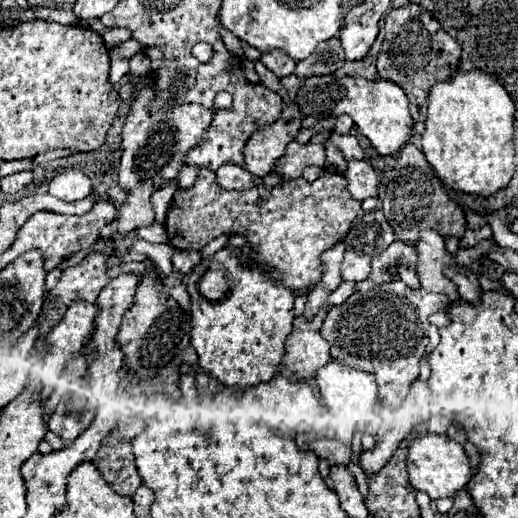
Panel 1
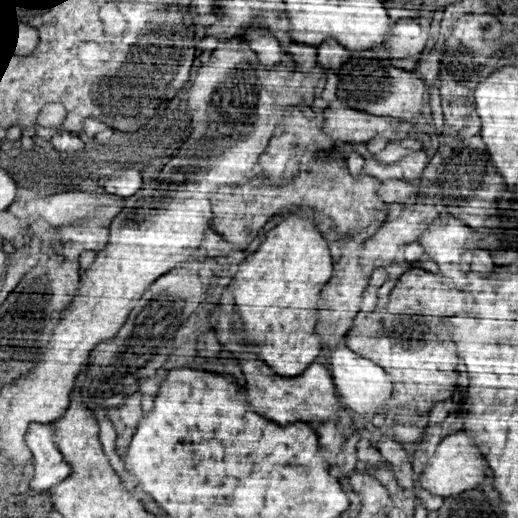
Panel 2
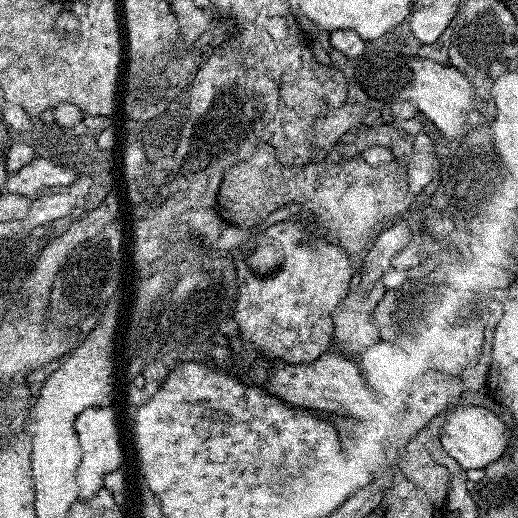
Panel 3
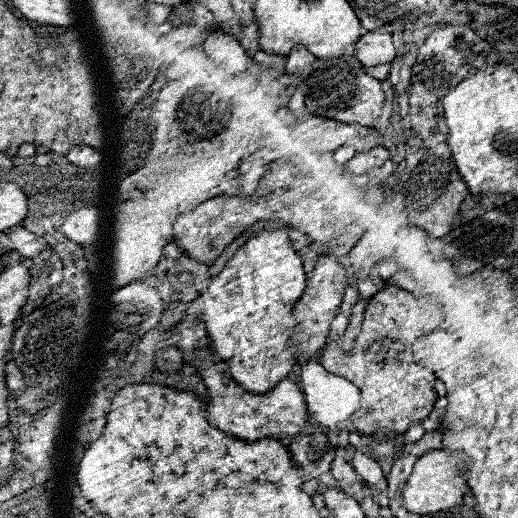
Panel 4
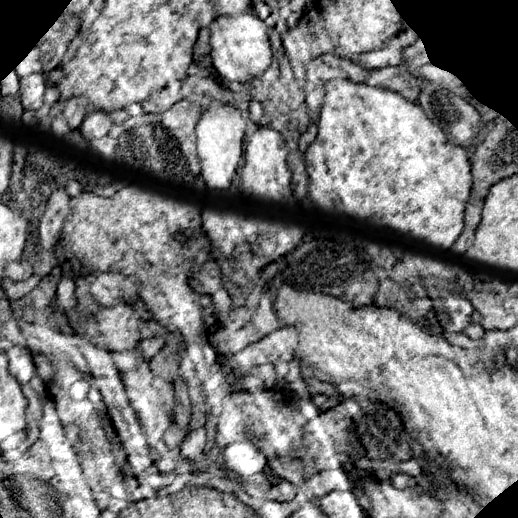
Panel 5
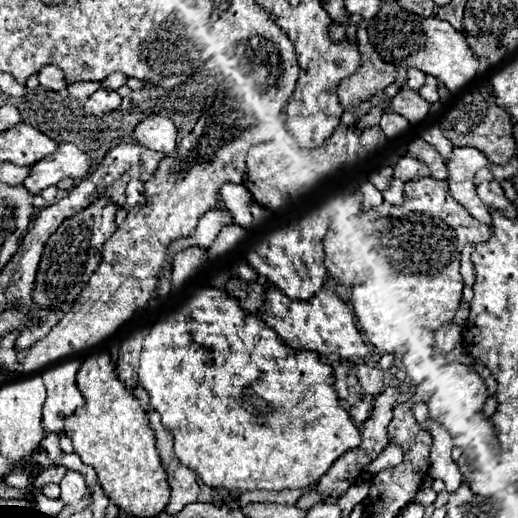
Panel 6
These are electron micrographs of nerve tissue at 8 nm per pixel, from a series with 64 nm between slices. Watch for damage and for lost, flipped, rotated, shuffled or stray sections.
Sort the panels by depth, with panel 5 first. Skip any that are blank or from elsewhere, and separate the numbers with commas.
5, 1, 3, 6, 2, 4

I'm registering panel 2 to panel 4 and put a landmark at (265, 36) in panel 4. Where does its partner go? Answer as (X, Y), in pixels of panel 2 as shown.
(297, 29)

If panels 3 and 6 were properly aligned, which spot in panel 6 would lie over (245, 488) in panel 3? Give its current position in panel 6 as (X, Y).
(250, 426)

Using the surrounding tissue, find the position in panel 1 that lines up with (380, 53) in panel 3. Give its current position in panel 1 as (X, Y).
(312, 71)

